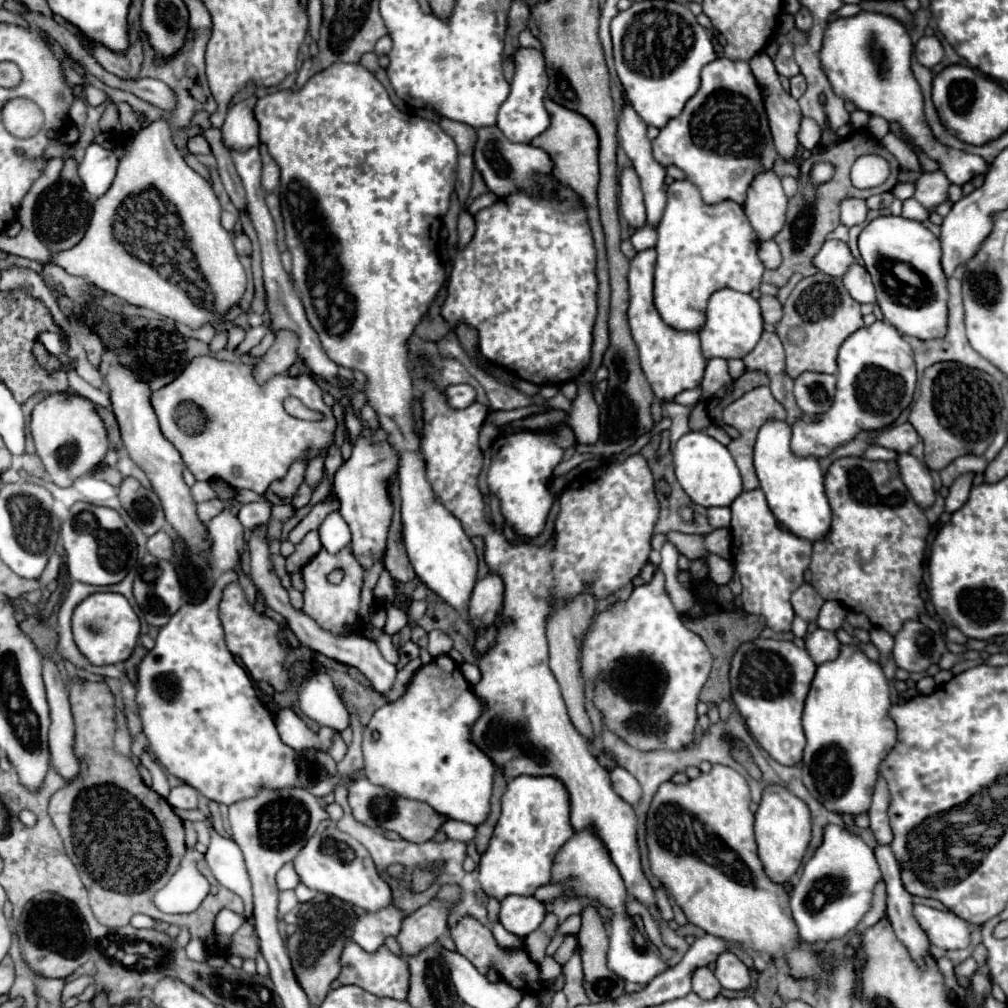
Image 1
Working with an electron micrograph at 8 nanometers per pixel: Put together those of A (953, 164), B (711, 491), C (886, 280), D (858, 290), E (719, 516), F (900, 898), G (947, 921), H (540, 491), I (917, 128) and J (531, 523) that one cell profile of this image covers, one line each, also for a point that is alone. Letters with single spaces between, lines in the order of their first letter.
A I
B
C
D
E
F
G
H J

